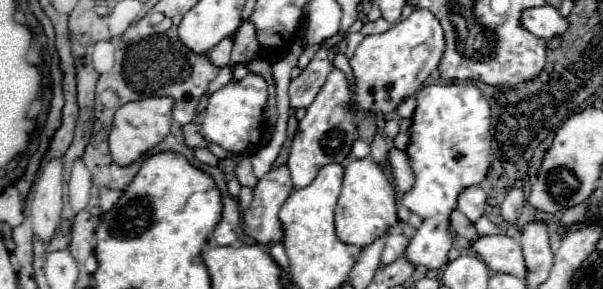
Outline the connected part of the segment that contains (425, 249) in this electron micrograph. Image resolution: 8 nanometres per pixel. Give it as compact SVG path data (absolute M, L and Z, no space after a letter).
M443 83L443 85L427 85L417 93L417 109L411 117L409 127L409 145L407 155L411 169L415 173L415 185L409 193L401 195L401 203L411 211L421 215L423 223L417 229L415 237L407 247L407 259L413 265L425 265L429 269L439 269L447 263L447 253L453 247L453 231L449 231L449 215L457 209L457 195L465 191L465 187L479 185L489 171L489 155L491 155L491 105L489 99L475 87L473 83Z

